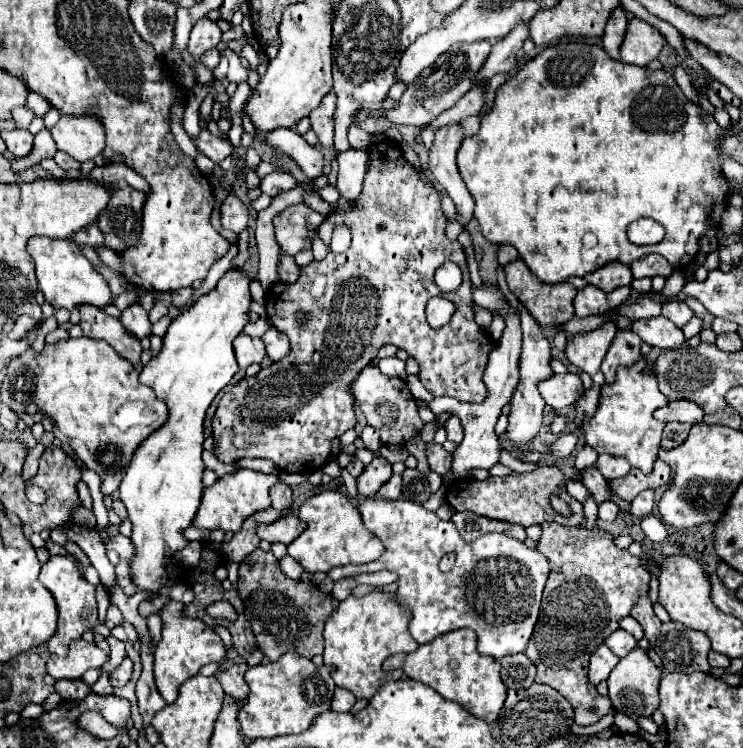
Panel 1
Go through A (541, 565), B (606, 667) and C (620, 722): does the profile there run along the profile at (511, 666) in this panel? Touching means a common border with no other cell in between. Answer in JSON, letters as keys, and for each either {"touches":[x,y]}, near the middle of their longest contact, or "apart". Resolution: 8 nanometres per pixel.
{"A":{"touches":[509,654]},"B":"apart","C":"apart"}

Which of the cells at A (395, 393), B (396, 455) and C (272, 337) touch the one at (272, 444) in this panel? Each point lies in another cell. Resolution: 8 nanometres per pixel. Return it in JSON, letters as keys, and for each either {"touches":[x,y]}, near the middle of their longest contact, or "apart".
{"A":{"touches":[351,384]},"B":"apart","C":{"touches":[287,337]}}

